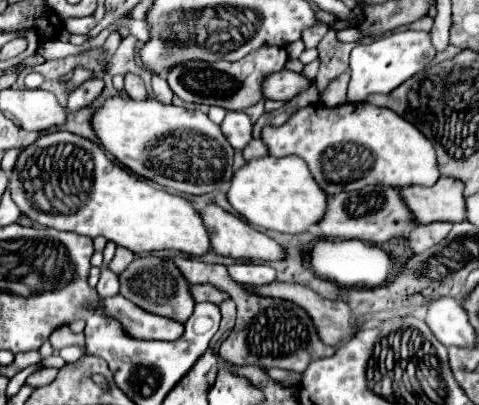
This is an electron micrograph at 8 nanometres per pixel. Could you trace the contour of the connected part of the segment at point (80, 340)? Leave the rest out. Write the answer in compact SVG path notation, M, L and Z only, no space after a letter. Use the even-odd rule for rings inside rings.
M69 326L57 328L57 330L51 334L49 342L51 342L53 350L57 350L57 352L59 352L61 348L65 348L65 346L79 346L79 348L83 350L83 354L87 354L85 336L83 336L83 334L73 334L73 332L69 330Z

